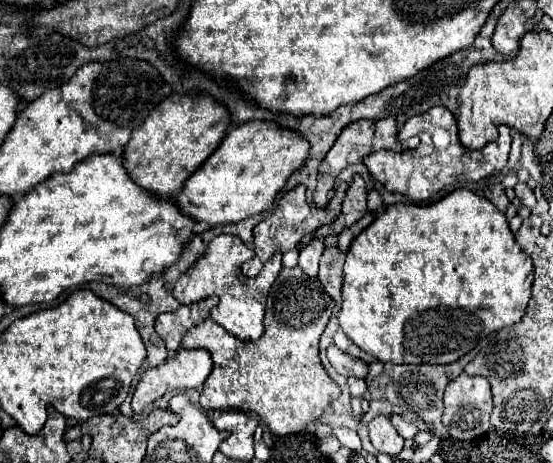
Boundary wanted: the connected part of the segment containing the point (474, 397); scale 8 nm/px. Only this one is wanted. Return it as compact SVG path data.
M460 373L454 381L448 383L444 393L442 423L454 439L466 441L484 435L490 429L490 413L492 413L492 391L486 377L470 377L466 373Z

